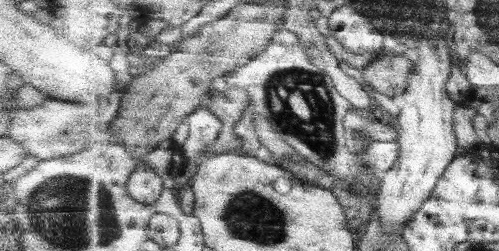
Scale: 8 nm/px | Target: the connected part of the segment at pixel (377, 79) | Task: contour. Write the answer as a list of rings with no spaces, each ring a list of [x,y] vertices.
[[[382,55],[366,65],[362,70],[362,77],[376,93],[394,98],[407,91],[413,72],[415,62],[411,55]]]

